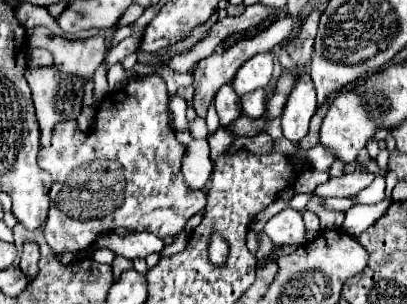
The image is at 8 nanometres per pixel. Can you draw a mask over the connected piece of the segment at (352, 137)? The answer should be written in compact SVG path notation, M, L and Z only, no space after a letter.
M352 89L346 93L340 93L334 103L330 105L324 123L320 127L320 143L342 163L356 163L356 157L360 153L360 149L366 147L368 139L374 135L376 125L372 119L368 119L368 109L364 109L364 105L360 103L362 97Z

